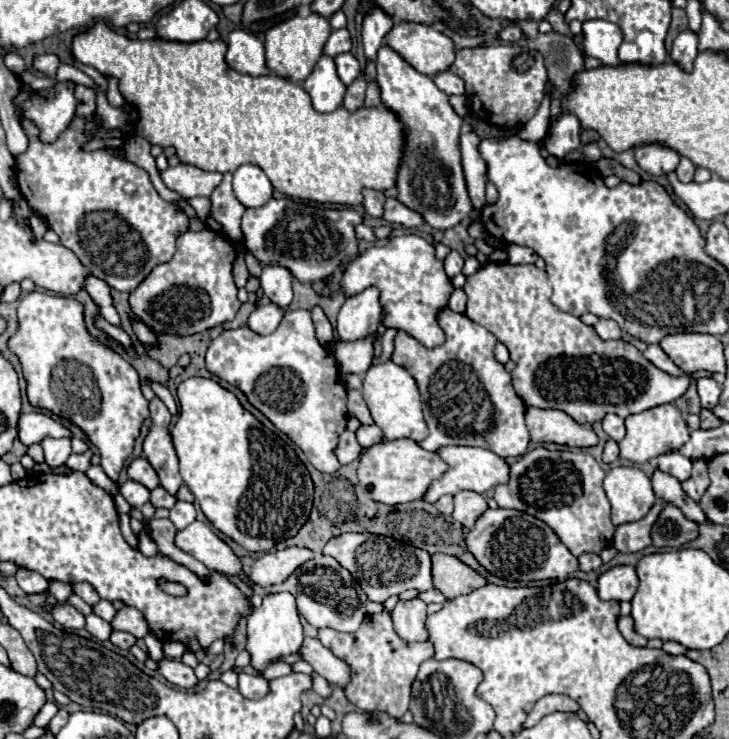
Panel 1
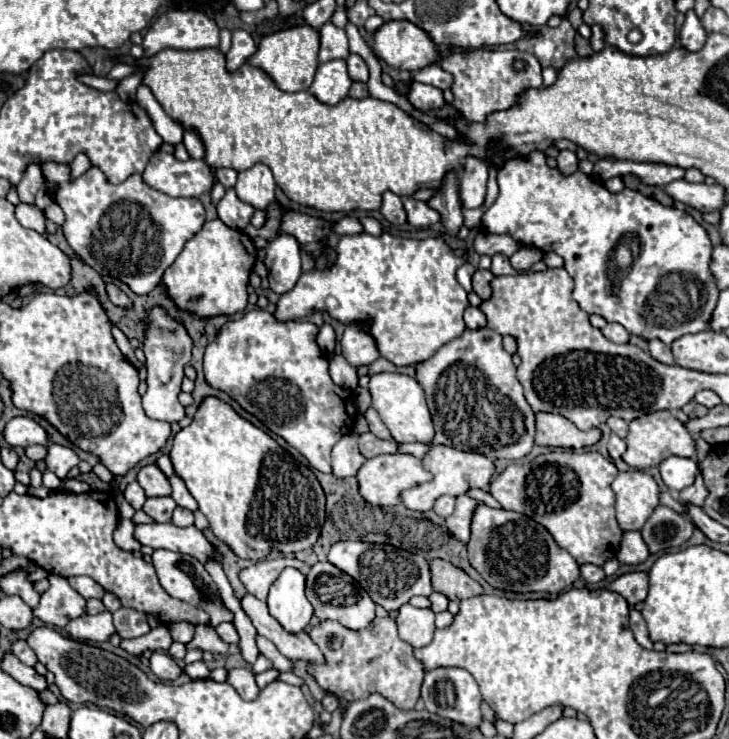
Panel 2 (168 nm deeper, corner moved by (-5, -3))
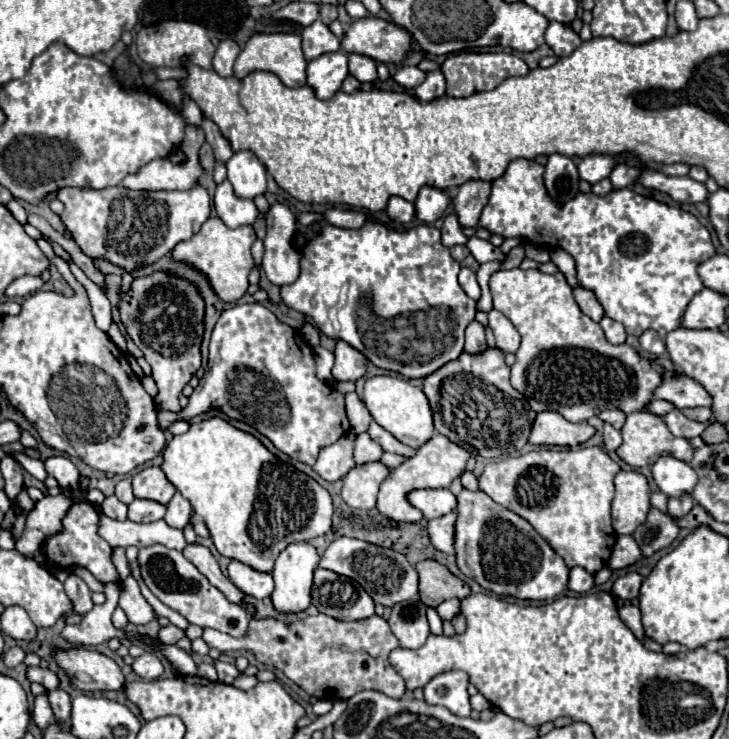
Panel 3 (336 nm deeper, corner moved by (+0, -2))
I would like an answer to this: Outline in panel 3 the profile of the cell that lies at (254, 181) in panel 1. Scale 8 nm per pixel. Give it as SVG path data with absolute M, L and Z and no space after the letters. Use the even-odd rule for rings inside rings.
M234 152L226 168L228 180L238 198L256 198L266 194L266 168L252 152Z

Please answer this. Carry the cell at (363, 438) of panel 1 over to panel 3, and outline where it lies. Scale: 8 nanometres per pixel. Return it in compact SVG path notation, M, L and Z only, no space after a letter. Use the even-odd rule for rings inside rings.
M362 432L356 436L356 444L354 444L354 460L356 464L366 464L366 462L374 462L380 460L380 456L384 454L382 446L376 444L368 432Z

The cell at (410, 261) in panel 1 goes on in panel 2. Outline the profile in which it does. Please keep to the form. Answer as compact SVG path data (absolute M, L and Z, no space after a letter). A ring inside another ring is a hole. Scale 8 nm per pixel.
M383 231L381 235L369 235L369 233L359 233L359 235L343 235L337 243L337 261L333 263L333 267L327 267L323 271L305 271L297 285L289 291L289 293L283 293L279 303L277 303L277 311L275 311L275 317L279 321L289 321L289 319L303 319L303 317L309 317L317 311L323 311L323 313L329 313L333 319L341 321L343 325L351 325L351 323L363 323L369 331L369 335L375 339L375 345L377 345L377 351L383 359L391 361L395 367L413 367L413 365L419 365L427 359L431 359L439 347L443 347L445 343L449 343L451 339L459 337L463 331L465 331L465 321L463 321L463 311L469 307L469 299L467 299L467 293L465 289L461 289L461 285L457 283L455 279L455 271L466 262L468 258L468 251L465 251L464 254L459 258L455 257L453 249L445 243L443 237L427 237L427 239L405 239L405 237L397 237L397 235L391 235L387 231Z

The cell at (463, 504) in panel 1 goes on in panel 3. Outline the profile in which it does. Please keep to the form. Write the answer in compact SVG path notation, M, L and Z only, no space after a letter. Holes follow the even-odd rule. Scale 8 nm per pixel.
M456 510L446 516L430 520L430 526L428 526L430 542L440 552L454 554L454 522L456 522Z

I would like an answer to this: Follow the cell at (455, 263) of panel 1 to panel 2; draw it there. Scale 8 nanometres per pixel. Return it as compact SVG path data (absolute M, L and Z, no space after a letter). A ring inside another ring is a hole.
M465 263L463 267L459 267L459 271L457 271L457 281L461 283L461 287L463 287L467 293L473 293L473 287L471 287L471 277L473 277L473 273L475 273L475 267L469 265L469 263Z

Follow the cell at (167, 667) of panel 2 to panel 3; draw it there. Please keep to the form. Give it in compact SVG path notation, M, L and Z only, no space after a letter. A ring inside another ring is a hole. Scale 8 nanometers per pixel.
M146 652L140 658L136 658L132 662L132 668L140 678L146 678L146 680L156 680L164 672L164 664L162 664L160 656L156 656L154 652Z

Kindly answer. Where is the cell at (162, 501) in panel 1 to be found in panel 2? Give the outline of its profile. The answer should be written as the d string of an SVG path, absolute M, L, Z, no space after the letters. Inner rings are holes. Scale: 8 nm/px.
M151 497L145 501L143 511L155 521L155 523L165 523L171 521L171 513L177 507L177 503L171 497Z

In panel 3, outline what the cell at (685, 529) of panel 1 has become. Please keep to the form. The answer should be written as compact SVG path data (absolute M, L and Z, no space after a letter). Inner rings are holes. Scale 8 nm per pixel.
M650 508L646 522L636 528L634 538L636 538L642 554L652 556L654 552L670 546L676 540L678 532L680 532L680 528L676 526L674 518L670 518L668 514L660 512L656 508Z

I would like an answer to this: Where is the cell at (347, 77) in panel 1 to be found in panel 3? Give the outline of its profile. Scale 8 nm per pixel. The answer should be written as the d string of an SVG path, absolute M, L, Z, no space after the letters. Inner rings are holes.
M348 54L348 70L360 82L374 82L376 80L376 62L362 54Z

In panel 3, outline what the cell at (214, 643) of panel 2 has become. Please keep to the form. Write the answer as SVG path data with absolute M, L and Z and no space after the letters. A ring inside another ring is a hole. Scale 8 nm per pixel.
M324 614L308 616L294 624L252 618L246 638L232 638L214 628L206 628L202 638L210 648L220 652L250 650L258 662L282 670L292 682L316 698L348 700L360 690L378 690L396 700L406 694L404 678L388 664L388 654L396 650L400 642L388 622L376 614L358 622L342 622Z

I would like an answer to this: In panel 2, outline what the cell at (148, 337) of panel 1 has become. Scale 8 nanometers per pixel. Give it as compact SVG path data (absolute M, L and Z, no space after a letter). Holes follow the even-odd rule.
M105 283L105 291L107 291L107 297L113 305L119 305L119 307L131 307L131 301L129 297L115 285L115 283Z

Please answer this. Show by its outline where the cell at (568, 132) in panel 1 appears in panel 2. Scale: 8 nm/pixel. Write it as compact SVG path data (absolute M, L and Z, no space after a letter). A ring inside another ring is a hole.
M561 151L559 157L557 157L557 169L563 173L563 175L571 175L579 169L579 161L575 157L573 151Z

